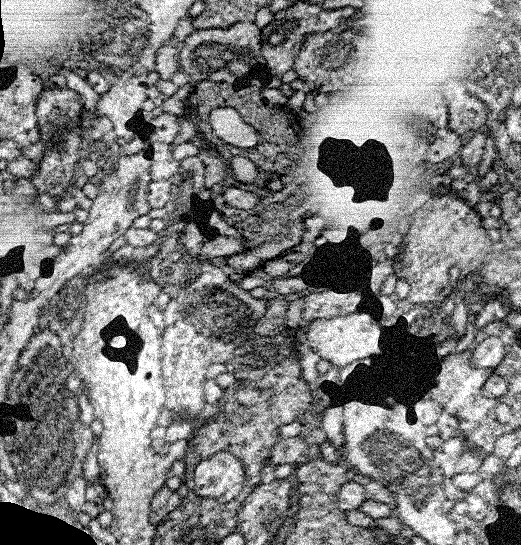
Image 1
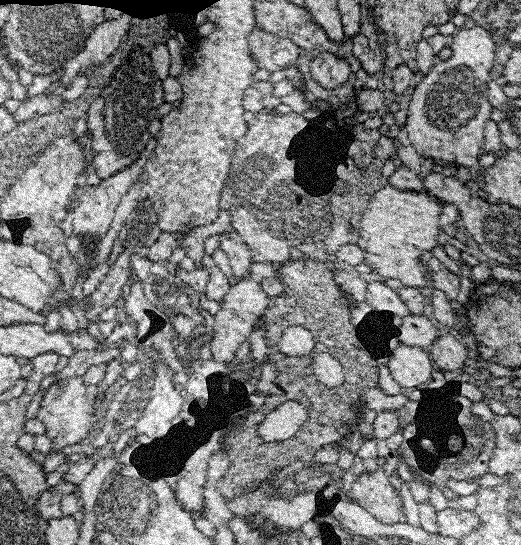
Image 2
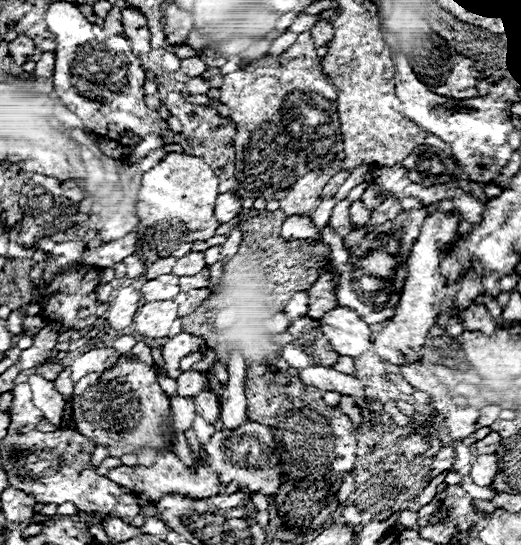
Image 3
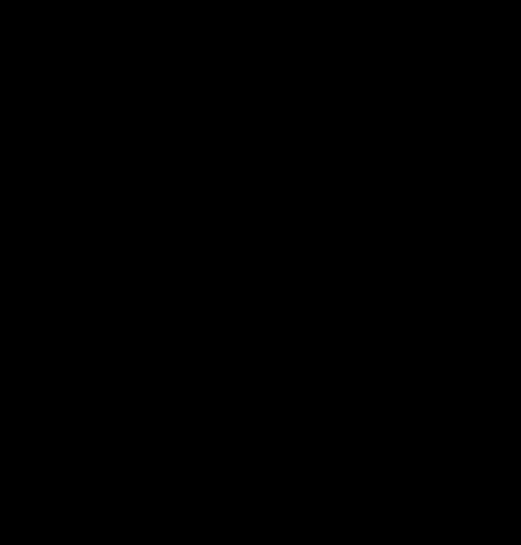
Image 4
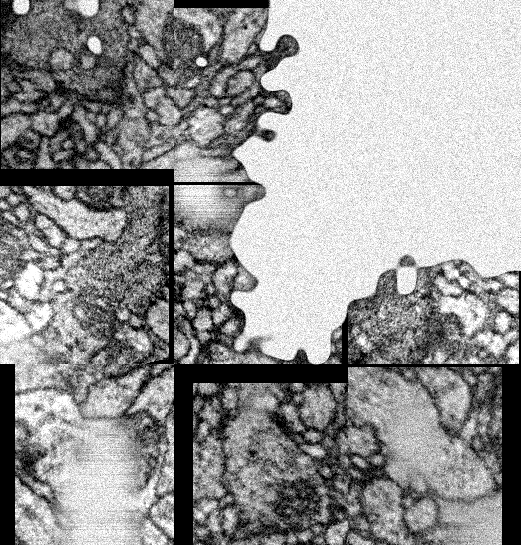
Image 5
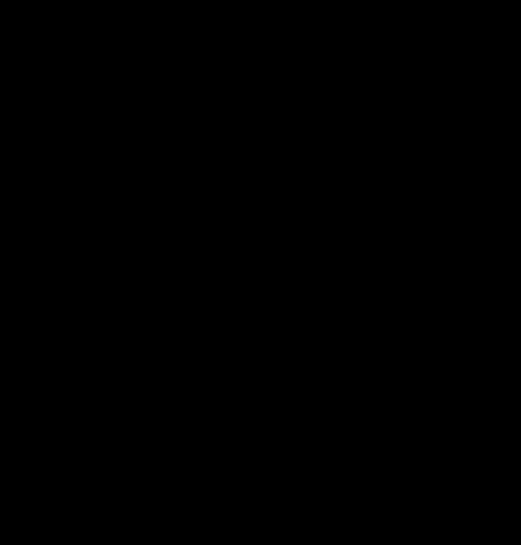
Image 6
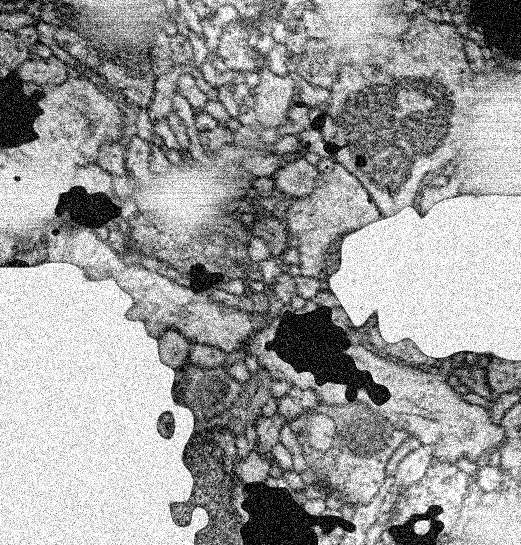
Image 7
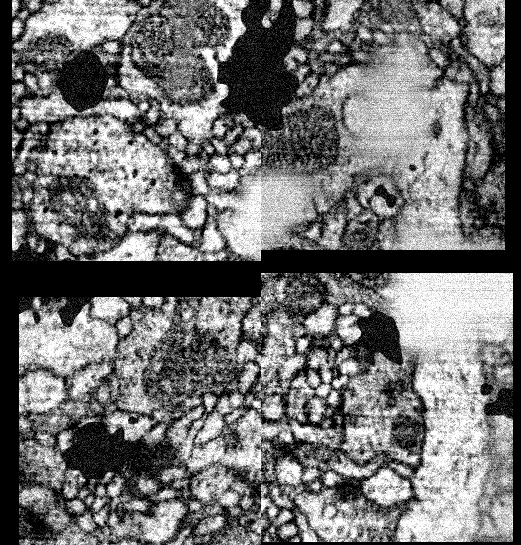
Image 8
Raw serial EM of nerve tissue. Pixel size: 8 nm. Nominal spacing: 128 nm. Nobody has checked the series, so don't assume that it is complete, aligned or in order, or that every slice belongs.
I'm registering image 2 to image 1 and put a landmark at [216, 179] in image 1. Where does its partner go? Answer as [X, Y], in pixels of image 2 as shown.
[273, 357]

